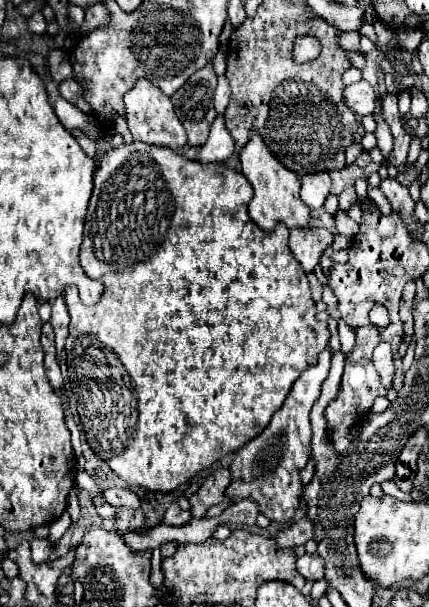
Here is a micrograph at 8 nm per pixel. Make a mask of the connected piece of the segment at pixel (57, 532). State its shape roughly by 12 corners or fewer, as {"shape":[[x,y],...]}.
{"shape":[[67,511],[50,525],[48,539],[53,545],[62,538],[70,523]]}

